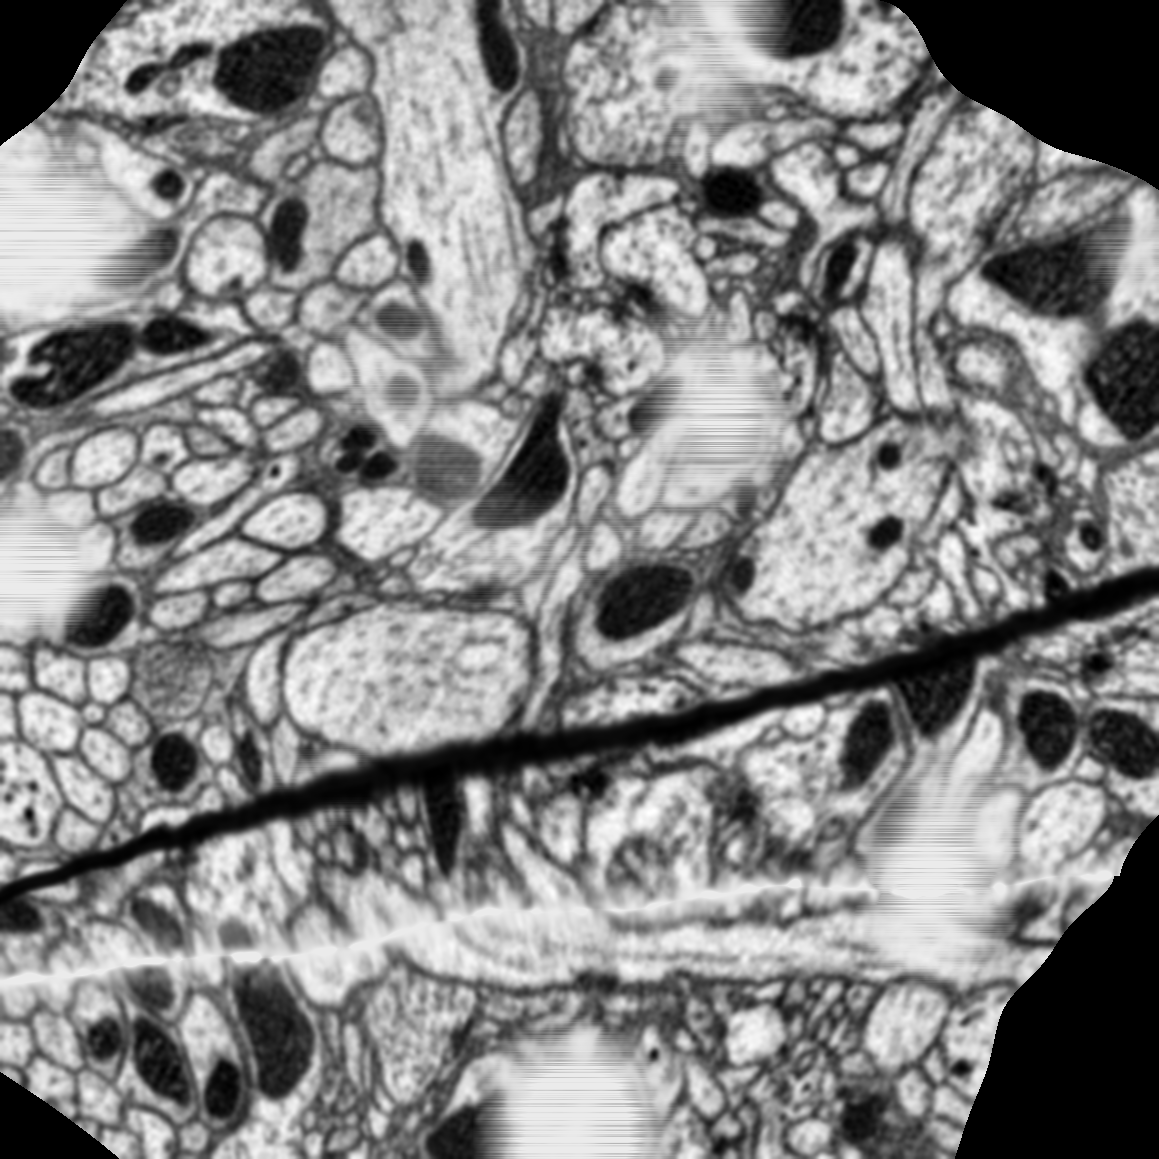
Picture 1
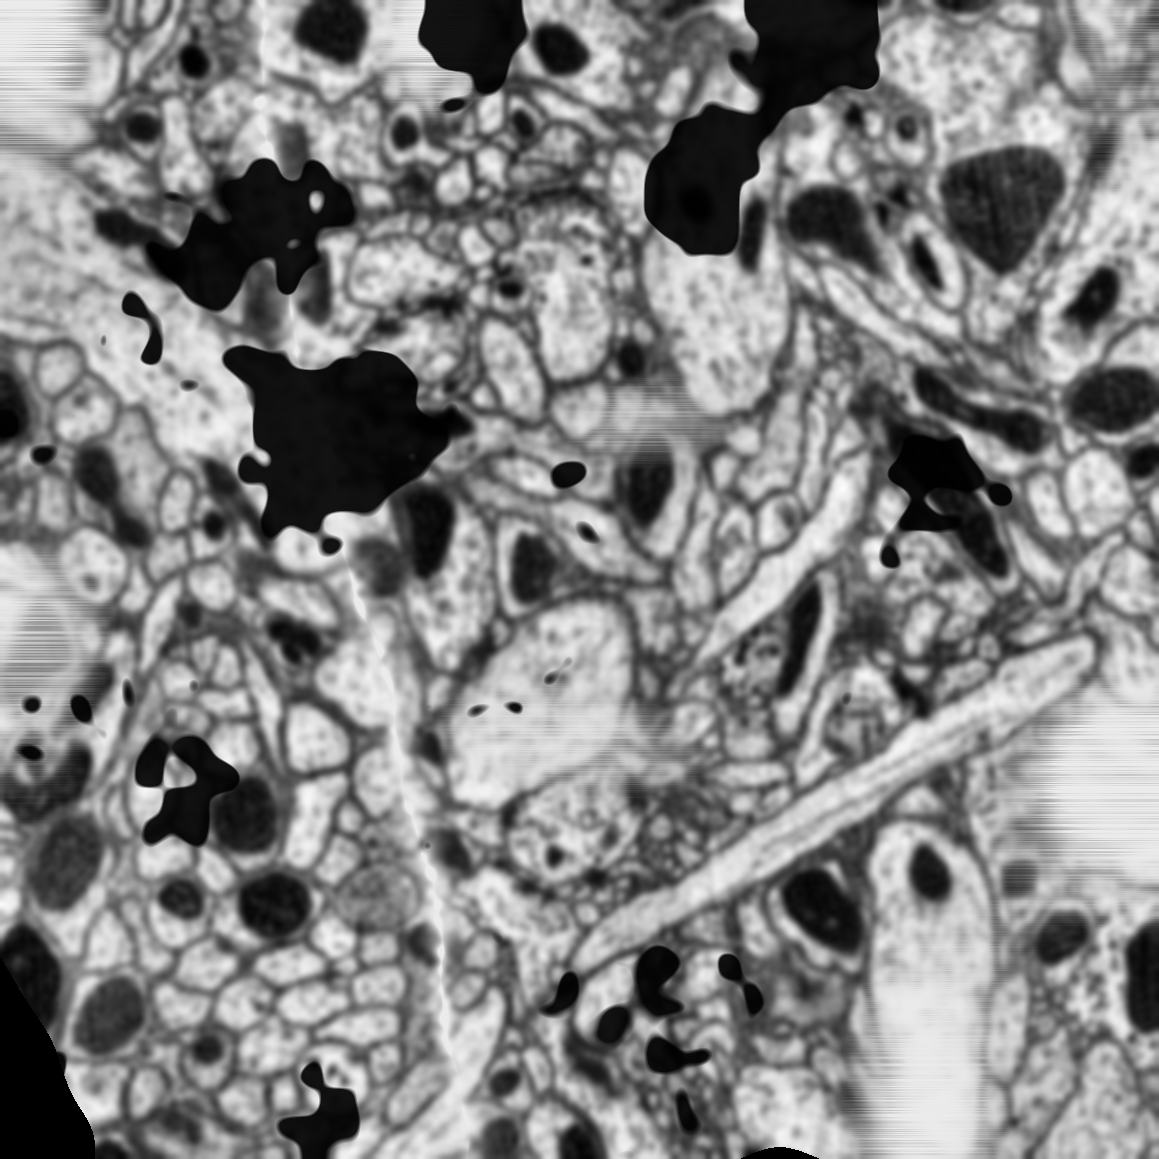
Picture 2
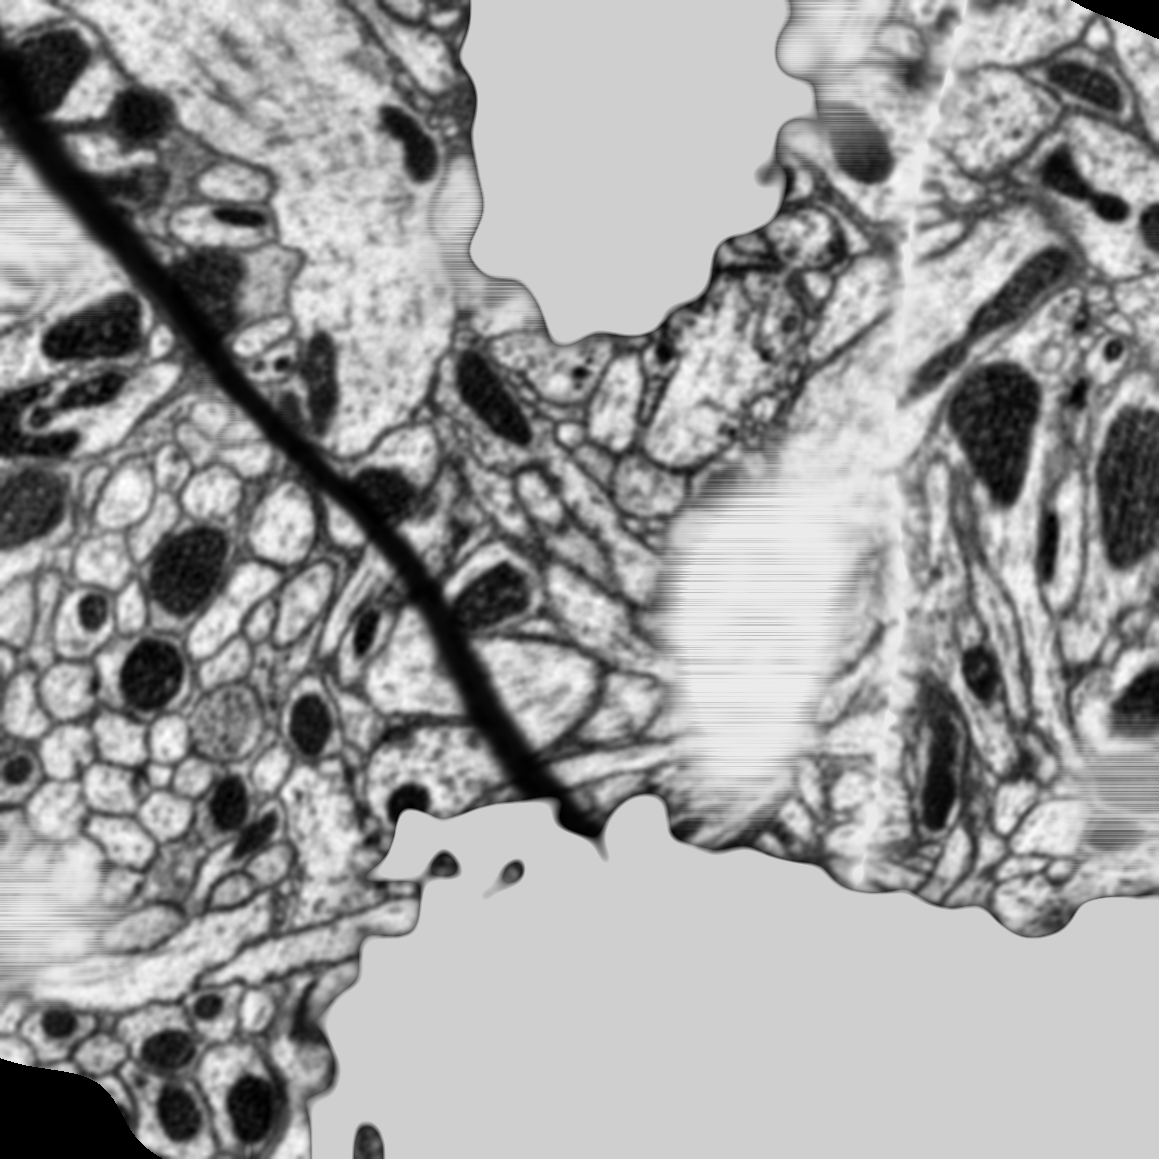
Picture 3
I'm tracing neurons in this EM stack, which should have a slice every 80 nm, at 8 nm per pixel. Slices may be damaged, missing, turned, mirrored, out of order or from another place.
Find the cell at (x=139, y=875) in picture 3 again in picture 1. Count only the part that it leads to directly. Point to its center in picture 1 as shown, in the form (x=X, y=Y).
(x=74, y=829)

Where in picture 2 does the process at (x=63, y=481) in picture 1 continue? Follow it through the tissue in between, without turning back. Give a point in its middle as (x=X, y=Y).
(x=115, y=812)

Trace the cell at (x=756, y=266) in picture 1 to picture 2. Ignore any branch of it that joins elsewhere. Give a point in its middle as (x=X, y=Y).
(x=440, y=240)

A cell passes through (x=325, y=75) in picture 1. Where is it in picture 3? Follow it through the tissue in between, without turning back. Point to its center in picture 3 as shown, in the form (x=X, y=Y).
(x=234, y=184)

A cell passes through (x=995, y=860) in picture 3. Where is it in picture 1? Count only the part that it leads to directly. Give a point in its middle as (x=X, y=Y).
(x=904, y=1019)

